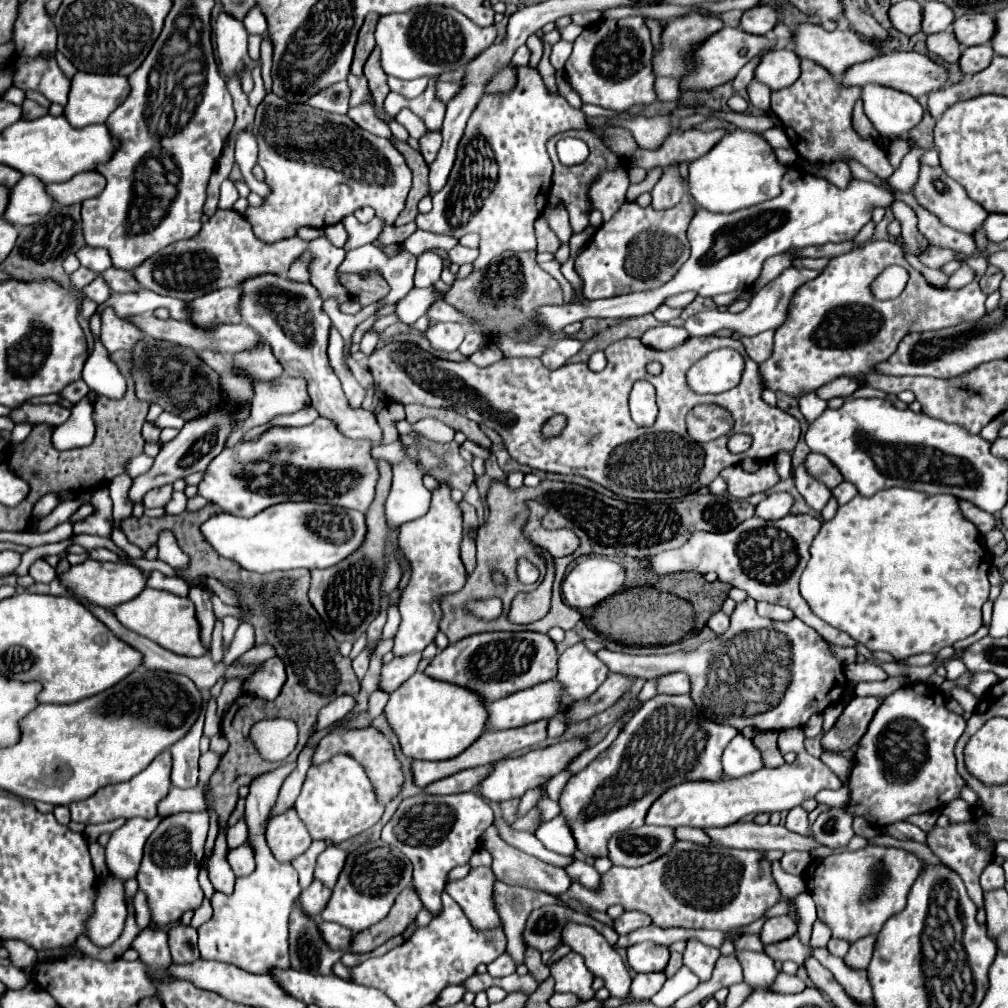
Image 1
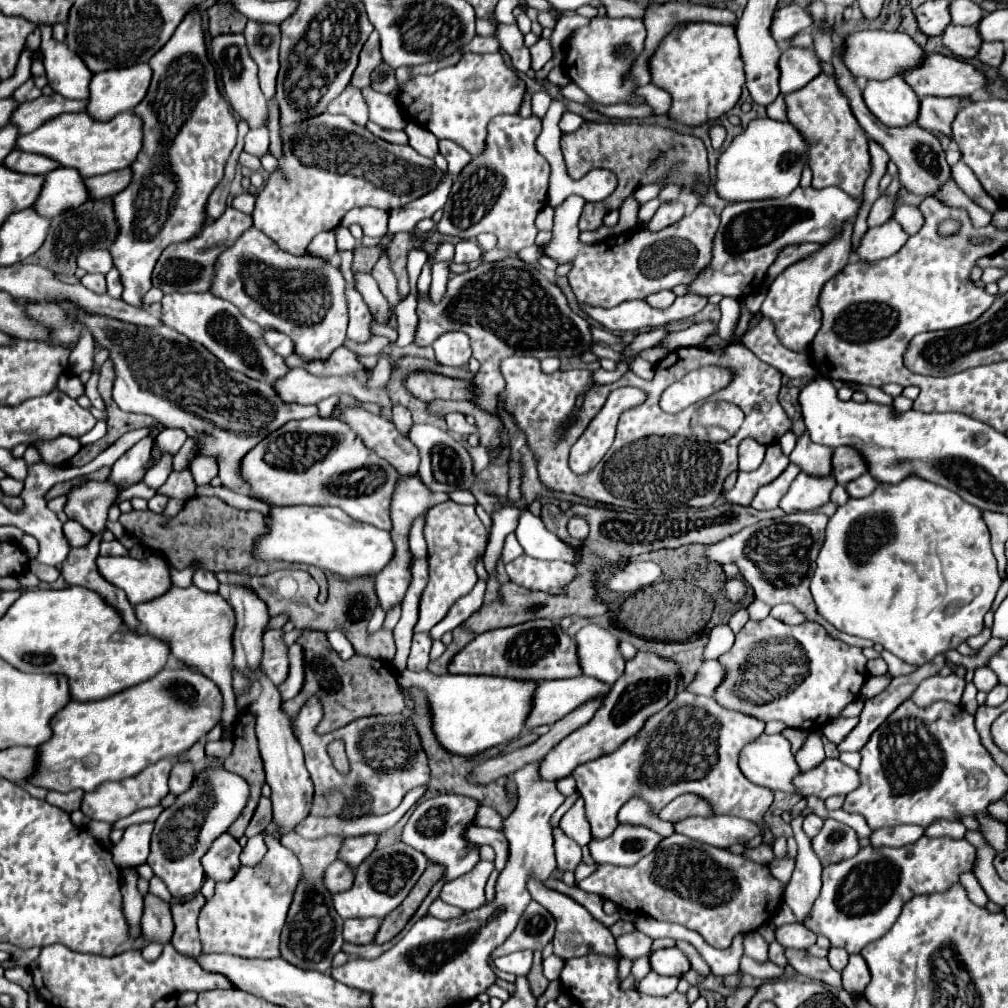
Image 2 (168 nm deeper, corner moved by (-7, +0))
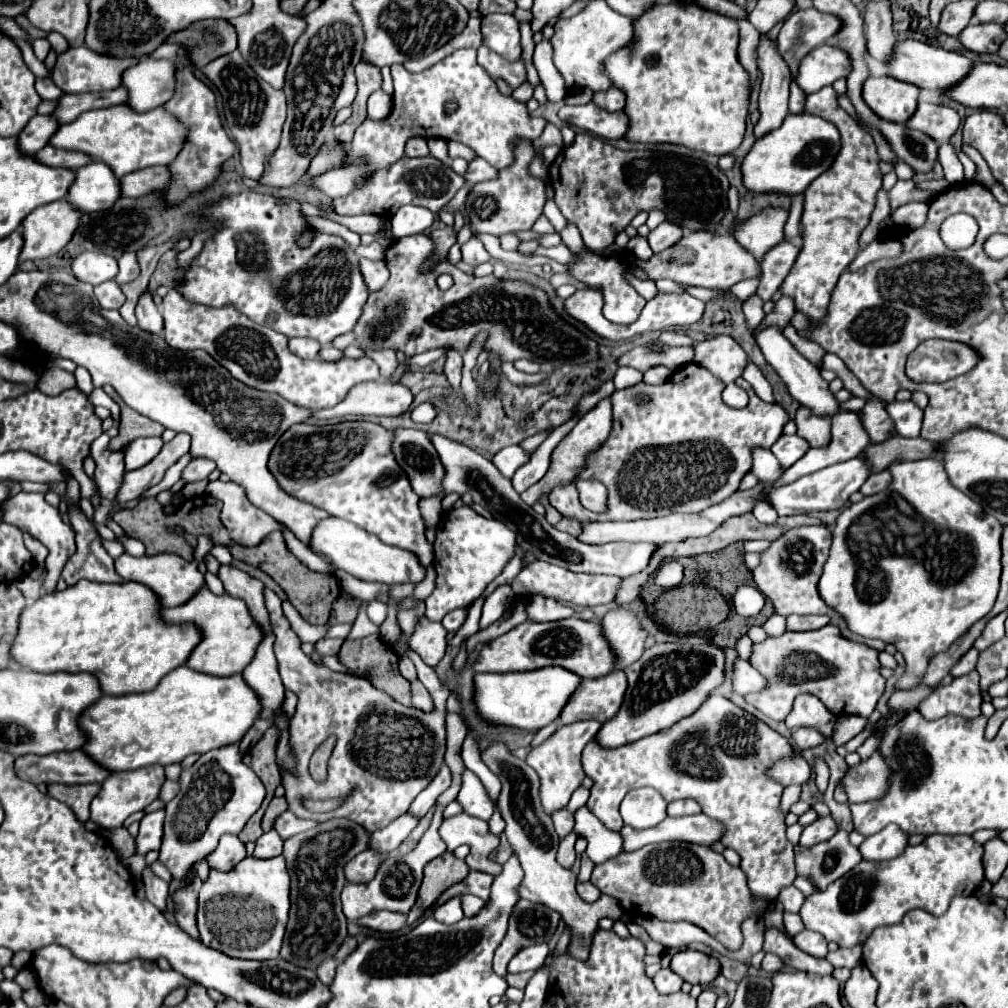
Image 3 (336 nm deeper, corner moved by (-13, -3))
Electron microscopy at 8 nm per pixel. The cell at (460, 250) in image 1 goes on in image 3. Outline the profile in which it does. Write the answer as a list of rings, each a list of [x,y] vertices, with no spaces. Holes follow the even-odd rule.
[[[471,237],[467,243],[461,245],[461,255],[463,255],[463,261],[469,263],[469,265],[479,265],[479,263],[485,263],[485,261],[491,261],[491,255],[485,251],[483,243],[475,237]]]

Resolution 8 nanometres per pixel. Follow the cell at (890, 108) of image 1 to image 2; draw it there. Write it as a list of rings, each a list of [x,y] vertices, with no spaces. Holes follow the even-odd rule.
[[[899,76],[881,82],[869,80],[865,84],[863,98],[877,120],[887,126],[907,126],[917,122],[919,98]]]

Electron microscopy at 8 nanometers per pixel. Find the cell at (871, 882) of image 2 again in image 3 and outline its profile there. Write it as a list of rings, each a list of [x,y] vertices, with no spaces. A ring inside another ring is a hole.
[[[929,835],[923,839],[923,843],[915,847],[905,847],[905,851],[891,859],[891,861],[881,861],[881,863],[871,863],[871,861],[861,861],[853,871],[837,879],[827,887],[823,893],[813,893],[805,899],[799,915],[805,923],[805,929],[821,933],[827,941],[839,943],[839,947],[853,947],[857,943],[863,943],[873,929],[881,925],[895,925],[903,919],[903,915],[911,909],[923,909],[929,911],[931,915],[943,915],[951,903],[953,897],[957,895],[975,895],[977,887],[985,879],[983,865],[983,845],[979,845],[973,837],[969,835]]]

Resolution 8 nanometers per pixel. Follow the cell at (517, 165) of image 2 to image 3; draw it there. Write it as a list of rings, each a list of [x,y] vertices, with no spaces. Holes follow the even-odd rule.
[[[519,141],[515,147],[515,163],[499,171],[499,179],[477,183],[465,203],[465,219],[473,225],[475,231],[489,235],[505,235],[515,231],[529,231],[537,217],[543,213],[545,205],[545,185],[543,181],[529,175],[527,167],[533,159],[533,147],[529,141]]]

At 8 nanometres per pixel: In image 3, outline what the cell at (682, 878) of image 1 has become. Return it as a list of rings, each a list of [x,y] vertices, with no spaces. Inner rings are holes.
[[[679,841],[645,845],[637,851],[615,855],[595,865],[591,883],[601,893],[615,897],[625,913],[633,909],[639,915],[651,915],[663,921],[689,921],[703,927],[711,937],[733,951],[741,947],[743,919],[749,917],[751,911],[765,907],[765,901],[751,897],[741,867],[731,867],[721,853],[705,845]]]

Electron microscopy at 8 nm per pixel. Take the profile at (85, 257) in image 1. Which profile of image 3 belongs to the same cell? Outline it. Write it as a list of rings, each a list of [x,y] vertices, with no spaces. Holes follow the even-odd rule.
[[[85,251],[73,261],[71,269],[77,279],[95,287],[95,285],[115,279],[117,261],[111,255],[105,255],[99,251]]]

